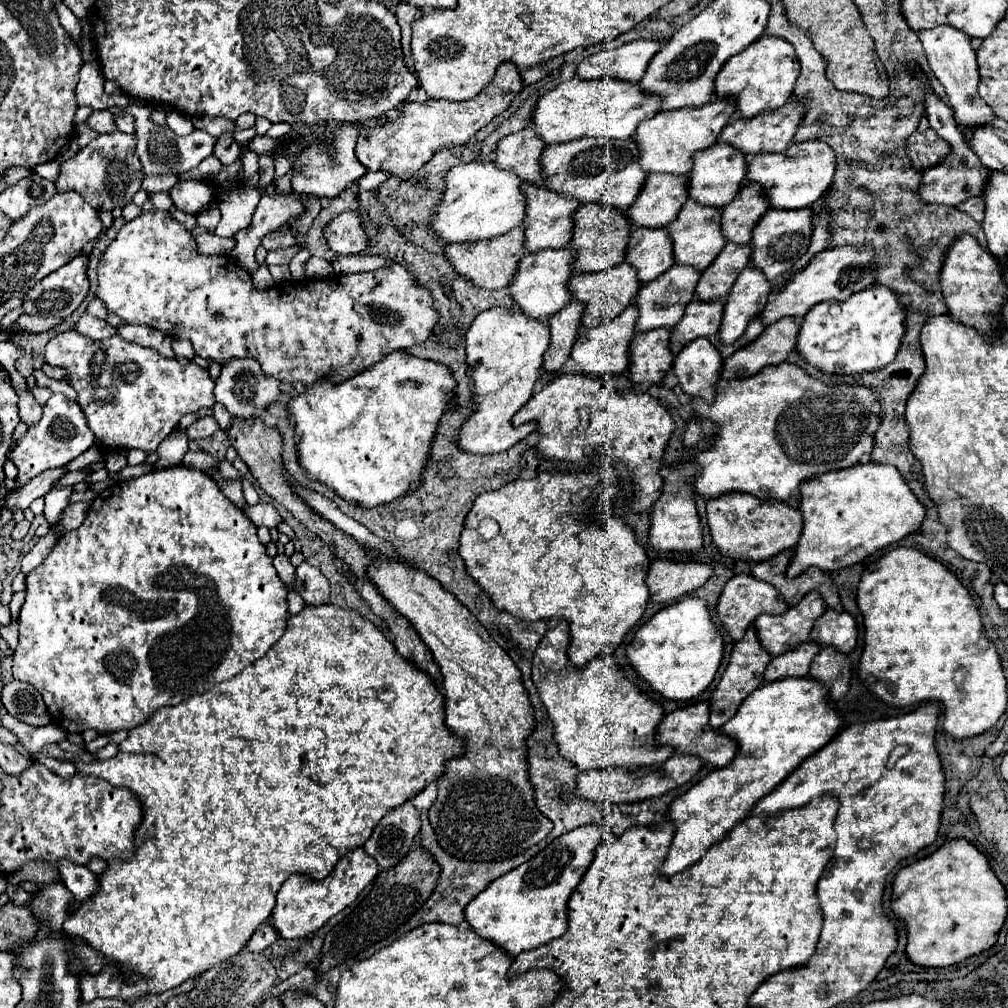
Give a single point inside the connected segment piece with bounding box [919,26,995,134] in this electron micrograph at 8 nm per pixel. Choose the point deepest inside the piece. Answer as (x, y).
(950, 55)

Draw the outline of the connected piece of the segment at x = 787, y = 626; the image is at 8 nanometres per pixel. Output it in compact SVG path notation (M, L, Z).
M809 592L785 614L761 614L755 620L759 640L771 656L783 654L809 638L813 622L823 616L825 602L819 592Z

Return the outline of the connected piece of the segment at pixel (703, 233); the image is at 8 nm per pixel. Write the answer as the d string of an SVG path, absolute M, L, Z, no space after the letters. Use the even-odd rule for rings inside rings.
M687 200L683 210L679 212L679 218L669 224L669 234L673 238L673 250L675 250L675 262L687 264L703 272L721 252L725 246L725 236L721 232L721 210L707 208L703 204L695 204L695 200Z

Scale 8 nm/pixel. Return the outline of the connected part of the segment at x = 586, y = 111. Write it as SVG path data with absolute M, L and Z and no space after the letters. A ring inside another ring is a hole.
M571 78L561 82L555 90L539 98L537 110L531 116L531 126L547 144L559 144L585 136L607 136L607 138L629 138L635 134L641 120L651 118L661 108L659 96L649 96L639 82L631 84L617 78L581 80Z

